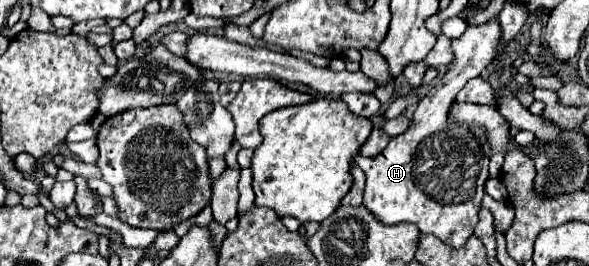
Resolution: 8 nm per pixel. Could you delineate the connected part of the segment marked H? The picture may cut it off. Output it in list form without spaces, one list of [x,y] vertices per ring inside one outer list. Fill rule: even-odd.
[[[497,16],[485,24],[469,26],[461,38],[452,39],[453,60],[419,102],[411,126],[403,134],[393,136],[379,156],[355,158],[355,164],[367,176],[363,206],[379,222],[413,222],[421,234],[433,234],[451,248],[461,248],[475,232],[485,182],[489,178],[489,160],[479,140],[471,136],[465,126],[449,122],[447,110],[467,80],[477,78],[495,60],[501,40],[503,30]]]

